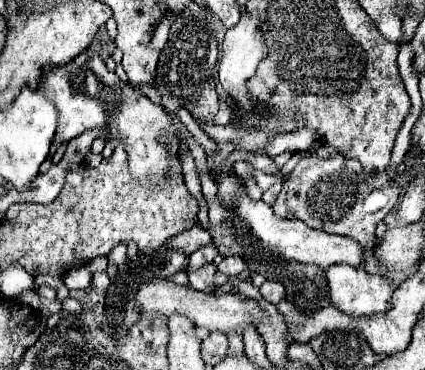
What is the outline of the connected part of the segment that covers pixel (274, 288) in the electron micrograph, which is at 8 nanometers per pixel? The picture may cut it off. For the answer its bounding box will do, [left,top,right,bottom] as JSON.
[260,281,286,305]

